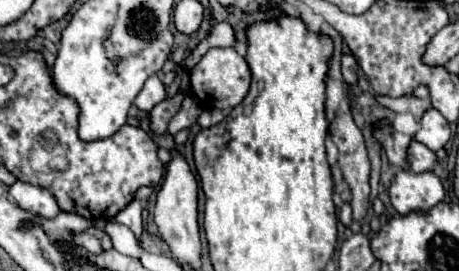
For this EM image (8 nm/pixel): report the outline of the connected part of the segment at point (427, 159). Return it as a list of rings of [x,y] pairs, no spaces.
[[[413,140],[409,146],[407,160],[409,160],[409,166],[413,172],[429,172],[429,170],[433,170],[433,166],[437,162],[437,154],[433,150],[429,150],[427,146],[419,144],[417,140]]]

